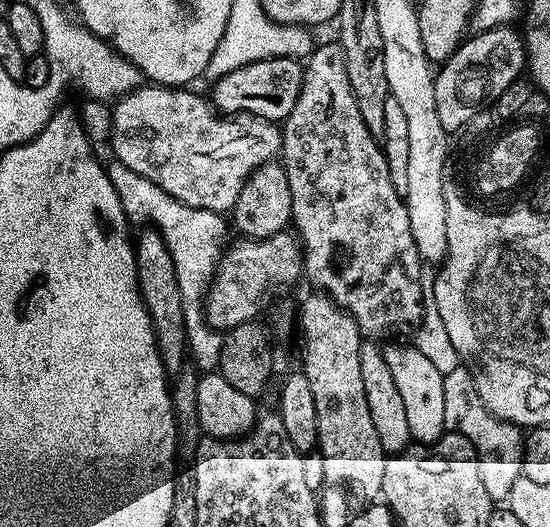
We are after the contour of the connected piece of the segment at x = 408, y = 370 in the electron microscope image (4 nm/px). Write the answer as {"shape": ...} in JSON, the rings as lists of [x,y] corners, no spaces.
{"shape":[[[389,341],[384,344],[383,361],[391,369],[391,377],[403,396],[403,406],[407,412],[407,429],[411,429],[411,440],[418,444],[434,443],[446,434],[447,428],[443,417],[443,381],[444,375],[435,369],[426,354],[421,353],[412,342]]]}

